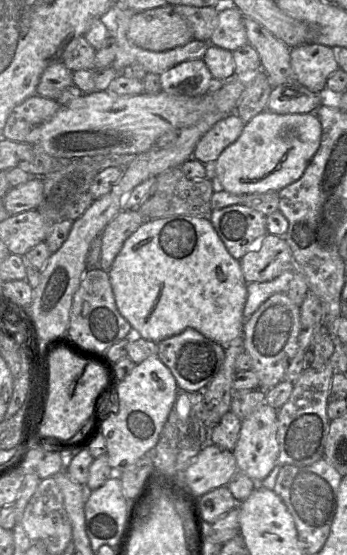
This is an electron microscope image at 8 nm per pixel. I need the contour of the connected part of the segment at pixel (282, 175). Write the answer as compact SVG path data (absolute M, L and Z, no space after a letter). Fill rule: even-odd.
M264 110L245 123L238 139L226 147L211 165L210 179L216 187L235 195L262 194L279 192L297 181L317 152L322 137L321 123L314 113L278 114Z

